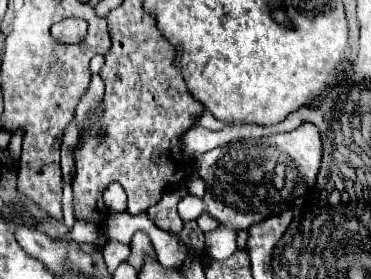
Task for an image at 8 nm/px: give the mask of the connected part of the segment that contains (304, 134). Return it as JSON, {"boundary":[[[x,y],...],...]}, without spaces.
{"boundary":[[[303,122],[287,134],[267,138],[235,140],[219,146],[199,158],[199,176],[205,182],[205,196],[187,196],[179,202],[181,220],[197,220],[201,214],[211,214],[220,225],[205,235],[205,250],[209,257],[226,260],[237,250],[237,233],[251,228],[273,214],[293,206],[303,206],[307,194],[315,186],[321,164],[321,136],[315,124]]]}

